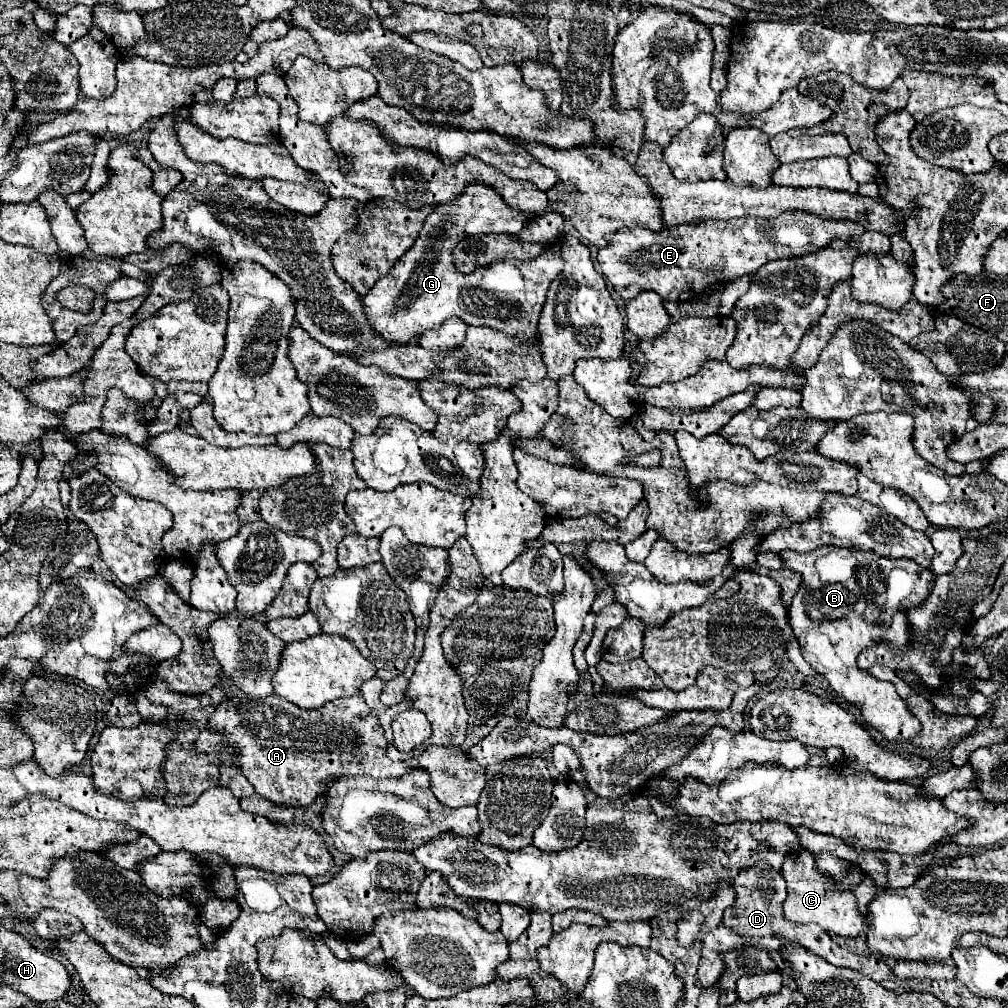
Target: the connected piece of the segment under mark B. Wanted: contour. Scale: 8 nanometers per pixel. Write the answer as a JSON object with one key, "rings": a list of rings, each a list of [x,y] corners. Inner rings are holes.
{"rings":[[[819,547],[809,553],[795,553],[795,551],[781,551],[783,567],[799,571],[803,575],[803,583],[793,597],[793,603],[789,607],[789,623],[793,631],[797,633],[797,641],[801,645],[801,653],[805,661],[821,673],[831,689],[841,695],[849,705],[857,707],[861,711],[863,721],[881,733],[883,741],[895,745],[895,743],[909,743],[919,735],[921,723],[911,711],[907,711],[907,701],[901,699],[895,691],[895,685],[889,681],[875,679],[869,671],[859,669],[857,655],[871,647],[875,641],[881,639],[881,635],[889,629],[891,617],[899,609],[911,609],[921,605],[929,593],[931,593],[931,579],[933,573],[929,569],[919,567],[915,561],[909,559],[885,559],[871,551],[859,551],[859,549],[841,549],[841,547]]]}

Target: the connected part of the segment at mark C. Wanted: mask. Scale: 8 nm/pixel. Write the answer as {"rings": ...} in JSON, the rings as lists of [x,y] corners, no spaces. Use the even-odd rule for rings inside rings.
{"rings":[[[801,849],[799,853],[791,851],[787,855],[787,859],[783,861],[781,873],[783,873],[785,881],[787,881],[787,899],[783,903],[783,911],[785,911],[787,921],[793,921],[793,923],[817,923],[825,931],[835,933],[835,935],[843,935],[843,937],[857,937],[857,935],[861,935],[865,931],[865,919],[859,915],[855,895],[851,891],[839,891],[835,879],[831,879],[829,875],[819,873],[819,869],[815,867],[815,857],[813,857],[811,851],[807,851],[807,849]]]}

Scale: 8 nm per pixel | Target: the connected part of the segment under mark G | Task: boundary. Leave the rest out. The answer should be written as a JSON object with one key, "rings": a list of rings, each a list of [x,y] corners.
{"rings":[[[481,183],[469,185],[459,199],[437,205],[425,219],[415,245],[363,297],[365,315],[373,331],[381,333],[387,341],[411,343],[419,331],[435,329],[449,317],[459,317],[467,325],[495,327],[519,339],[535,337],[545,293],[563,269],[563,257],[557,243],[543,247],[541,255],[535,259],[499,260],[467,275],[453,267],[452,258],[458,240],[478,234],[517,234],[526,221],[522,211],[507,207],[491,187]]]}

